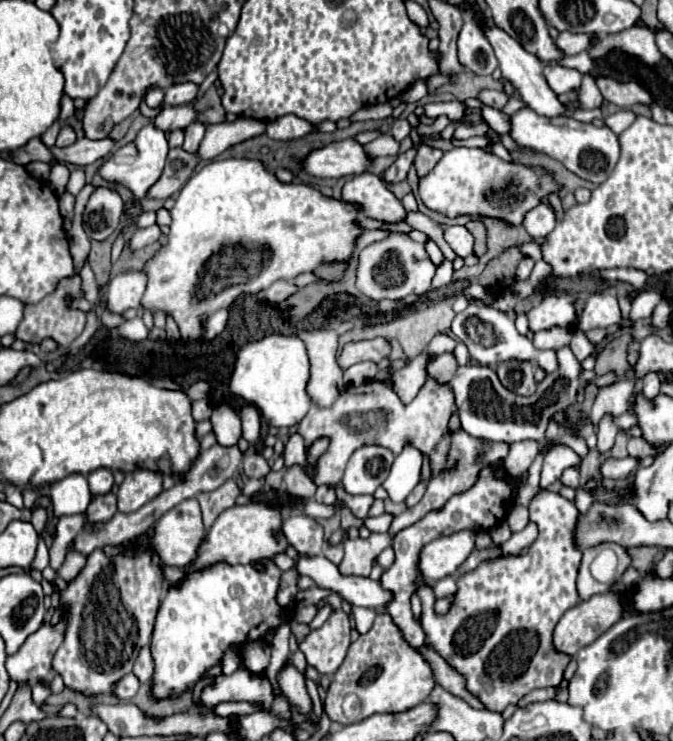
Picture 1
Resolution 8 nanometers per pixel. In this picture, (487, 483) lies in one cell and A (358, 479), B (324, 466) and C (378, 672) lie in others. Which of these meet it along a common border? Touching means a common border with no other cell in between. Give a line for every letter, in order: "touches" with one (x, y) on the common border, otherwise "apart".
A: apart
B: touches (447, 502)
C: touches (400, 629)

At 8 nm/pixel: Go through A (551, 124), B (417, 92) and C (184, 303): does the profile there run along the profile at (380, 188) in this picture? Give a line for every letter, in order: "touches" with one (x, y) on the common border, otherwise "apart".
A: apart
B: apart
C: touches (355, 203)

